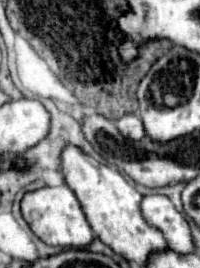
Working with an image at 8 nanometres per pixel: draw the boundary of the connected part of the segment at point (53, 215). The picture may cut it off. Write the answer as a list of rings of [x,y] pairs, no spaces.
[[[44,186],[40,190],[26,192],[20,202],[22,218],[28,222],[30,230],[46,244],[60,246],[60,248],[84,248],[92,242],[94,234],[90,230],[90,224],[86,222],[86,216],[80,208],[80,202],[76,200],[74,192],[68,186]]]

